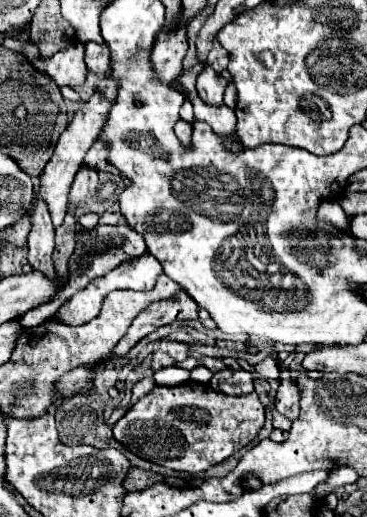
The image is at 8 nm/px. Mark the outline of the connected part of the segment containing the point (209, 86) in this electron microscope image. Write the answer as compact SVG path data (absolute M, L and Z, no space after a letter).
M204 62L204 70L196 78L196 90L198 90L198 96L204 100L204 104L208 104L208 106L220 106L220 104L224 104L222 102L224 88L226 88L226 80L222 76L218 76Z

